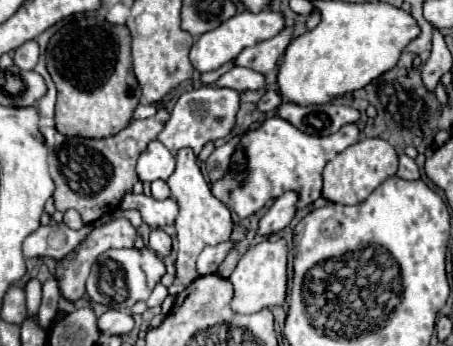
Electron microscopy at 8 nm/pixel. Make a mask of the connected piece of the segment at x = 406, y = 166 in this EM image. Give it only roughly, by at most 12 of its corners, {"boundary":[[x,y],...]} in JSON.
{"boundary":[[400,155],[402,179],[420,179],[420,169],[408,155]]}

